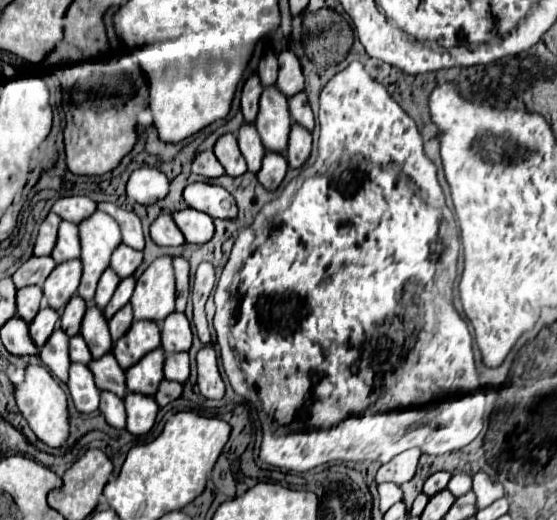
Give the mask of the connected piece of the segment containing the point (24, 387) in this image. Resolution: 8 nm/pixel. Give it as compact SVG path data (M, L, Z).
M28 366L26 378L16 386L16 404L22 416L28 420L34 434L48 446L60 448L70 436L70 420L68 420L68 398L60 384L52 378L52 374L42 366Z

